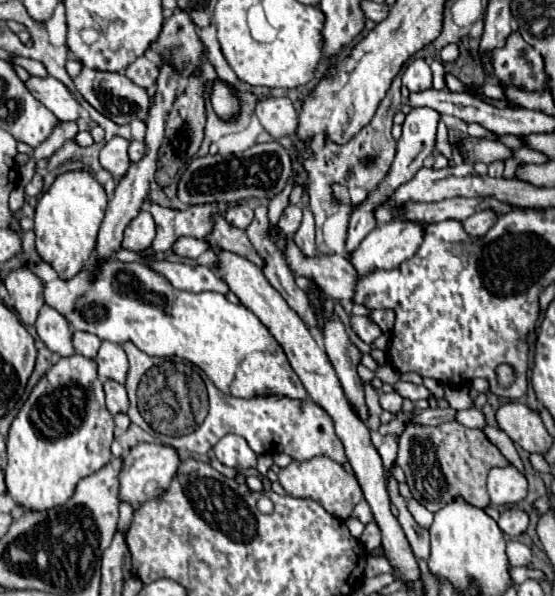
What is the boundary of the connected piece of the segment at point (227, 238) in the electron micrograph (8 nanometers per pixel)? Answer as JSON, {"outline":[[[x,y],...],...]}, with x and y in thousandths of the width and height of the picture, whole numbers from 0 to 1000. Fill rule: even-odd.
{"outline":[[[387,362],[387,383],[377,396],[377,406],[380,406],[380,413],[416,419],[431,430],[441,430],[456,443],[474,446],[474,433],[467,433],[467,426],[459,426],[459,416],[452,413],[441,386],[431,386],[431,383],[409,376],[409,369],[402,362]]]}

